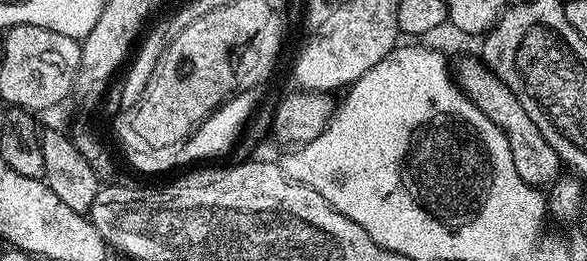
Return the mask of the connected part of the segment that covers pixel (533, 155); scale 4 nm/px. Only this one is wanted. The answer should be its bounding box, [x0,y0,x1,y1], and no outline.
[460,58,564,189]

